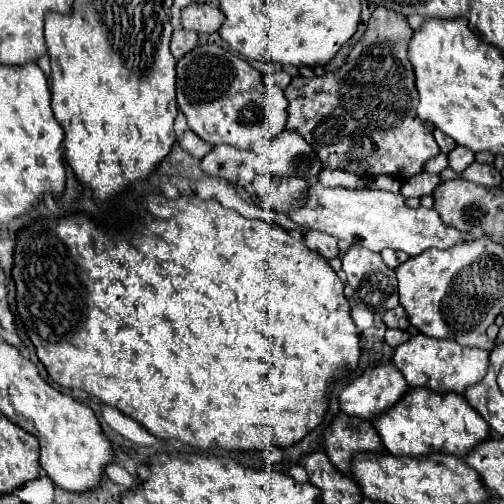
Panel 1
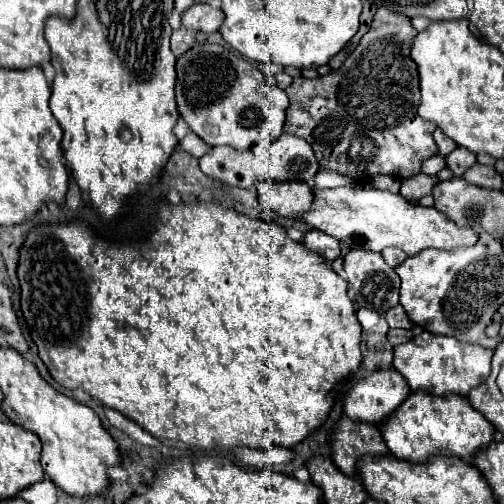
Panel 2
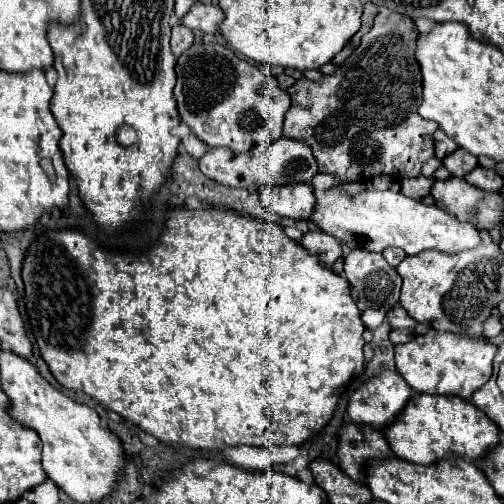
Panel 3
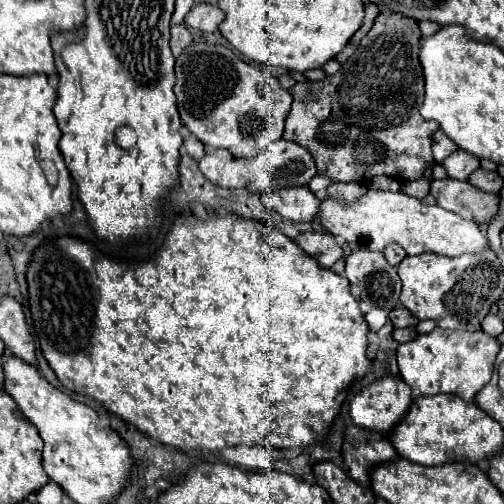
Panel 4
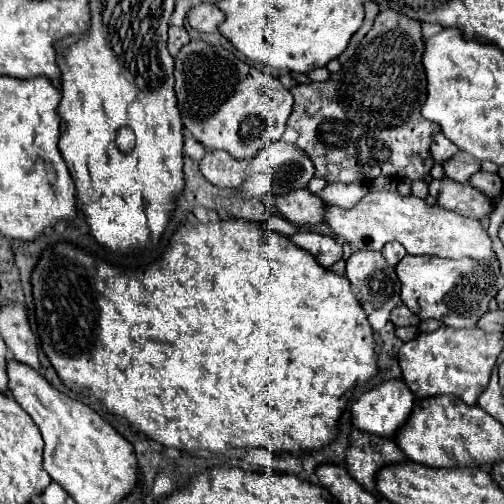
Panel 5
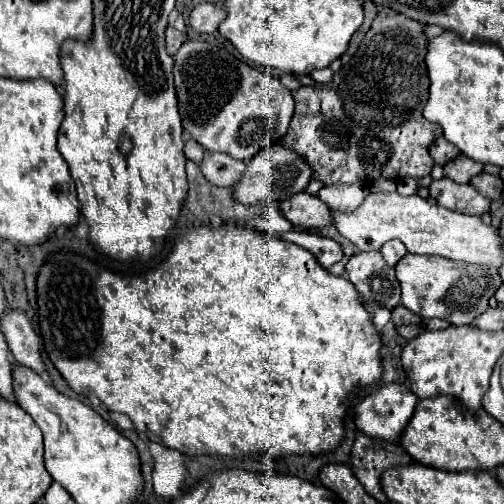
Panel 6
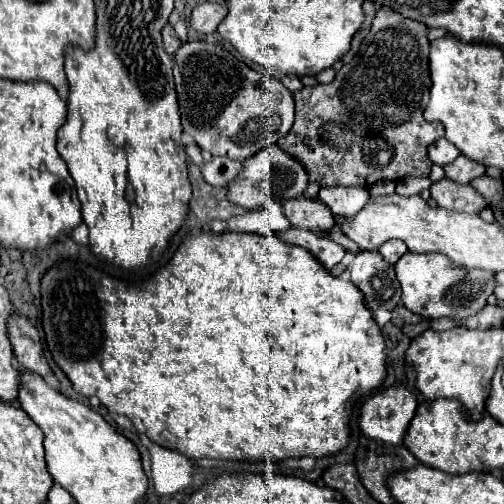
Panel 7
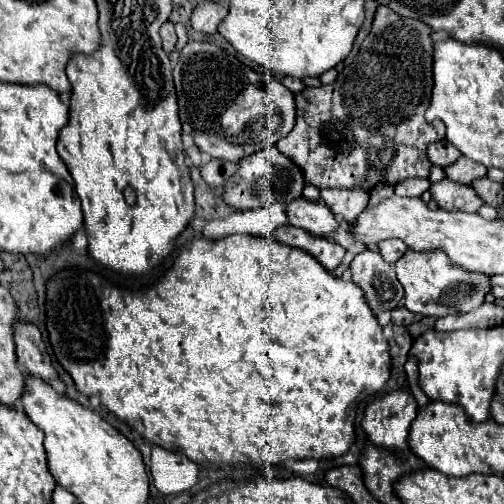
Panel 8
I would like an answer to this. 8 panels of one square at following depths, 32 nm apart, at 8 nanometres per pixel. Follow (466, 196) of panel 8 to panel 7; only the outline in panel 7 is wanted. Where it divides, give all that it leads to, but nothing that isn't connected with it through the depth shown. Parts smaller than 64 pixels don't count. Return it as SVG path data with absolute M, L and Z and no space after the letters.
M450 178L432 182L430 194L438 206L456 210L456 212L478 214L480 210L484 210L488 206L488 202L470 184L458 184Z

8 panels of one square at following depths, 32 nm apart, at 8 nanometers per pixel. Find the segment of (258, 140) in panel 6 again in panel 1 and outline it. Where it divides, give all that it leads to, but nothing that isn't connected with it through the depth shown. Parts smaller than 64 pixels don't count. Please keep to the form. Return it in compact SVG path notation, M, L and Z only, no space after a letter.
M216 44L196 46L182 60L178 60L176 96L178 96L178 110L186 114L190 130L214 146L230 144L234 148L260 154L264 146L284 130L288 118L286 112L288 100L284 98L284 92L280 88L268 88L262 82L262 74L258 70L254 70L246 60L236 58L236 54L232 54L230 50L224 50Z

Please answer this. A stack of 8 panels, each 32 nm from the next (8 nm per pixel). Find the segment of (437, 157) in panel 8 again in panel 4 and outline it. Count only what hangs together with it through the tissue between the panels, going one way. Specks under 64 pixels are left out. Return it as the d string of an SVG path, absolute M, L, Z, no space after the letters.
M436 132L434 134L434 144L432 144L432 152L434 152L434 160L440 164L446 156L450 156L452 152L456 152L456 144L452 144L452 140L448 140L448 136L444 136L444 132Z

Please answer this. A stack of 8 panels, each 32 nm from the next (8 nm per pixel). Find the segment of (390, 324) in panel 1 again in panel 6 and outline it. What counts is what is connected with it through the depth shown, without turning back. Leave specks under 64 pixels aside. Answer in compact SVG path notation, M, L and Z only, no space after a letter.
M400 304L400 306L396 306L396 308L392 310L392 322L394 322L396 326L404 326L404 324L420 324L422 318L416 316L414 312L410 312L408 308L404 308L404 306Z

